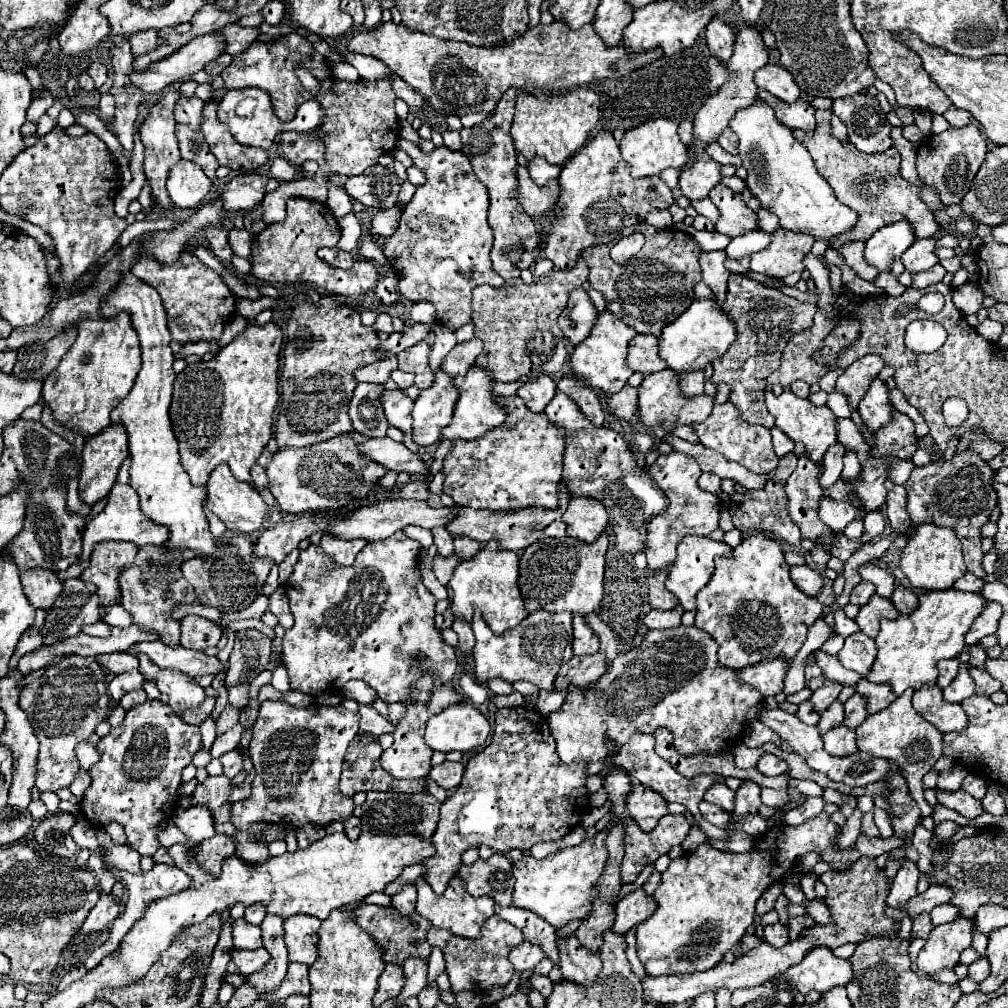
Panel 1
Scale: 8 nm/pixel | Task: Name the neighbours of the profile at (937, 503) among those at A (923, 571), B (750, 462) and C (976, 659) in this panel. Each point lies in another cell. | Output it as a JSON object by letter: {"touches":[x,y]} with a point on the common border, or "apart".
{"A":{"touches":[944,527]},"B":"apart","C":"apart"}

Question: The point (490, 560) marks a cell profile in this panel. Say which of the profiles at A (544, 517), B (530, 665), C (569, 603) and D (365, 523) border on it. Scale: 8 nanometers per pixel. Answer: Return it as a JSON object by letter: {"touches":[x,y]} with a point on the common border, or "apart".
{"A":{"touches":[500,546]},"B":{"touches":[489,626]},"C":{"touches":[518,584]},"D":"apart"}

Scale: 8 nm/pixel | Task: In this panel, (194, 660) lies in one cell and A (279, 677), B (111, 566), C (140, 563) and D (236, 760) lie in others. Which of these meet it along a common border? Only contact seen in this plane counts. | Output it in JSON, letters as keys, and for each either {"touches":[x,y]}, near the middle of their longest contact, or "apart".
{"A":"apart","B":"apart","C":{"touches":[168,643]},"D":"apart"}

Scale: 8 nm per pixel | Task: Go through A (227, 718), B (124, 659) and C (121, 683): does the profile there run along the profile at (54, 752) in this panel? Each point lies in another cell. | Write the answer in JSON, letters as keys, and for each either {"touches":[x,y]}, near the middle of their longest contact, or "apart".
{"A":"apart","B":{"touches":[101,666]},"C":{"touches":[107,690]}}

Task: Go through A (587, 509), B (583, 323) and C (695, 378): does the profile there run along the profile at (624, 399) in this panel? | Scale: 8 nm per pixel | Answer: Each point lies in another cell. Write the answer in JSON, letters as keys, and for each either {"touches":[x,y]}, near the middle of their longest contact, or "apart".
{"A":"apart","B":"apart","C":"apart"}

